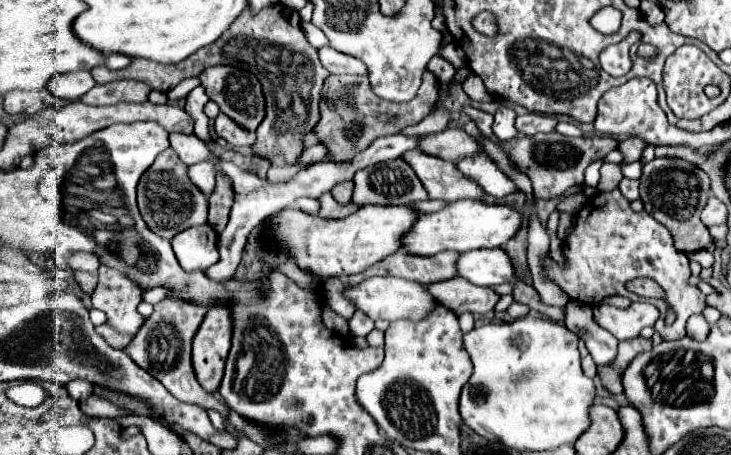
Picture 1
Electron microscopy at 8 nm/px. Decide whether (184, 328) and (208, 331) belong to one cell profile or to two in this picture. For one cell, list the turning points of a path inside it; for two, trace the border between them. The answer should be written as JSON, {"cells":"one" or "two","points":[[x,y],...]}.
{"cells":"two","points":[[208,308],[204,320],[199,324],[198,331],[195,332],[192,339],[191,356],[198,383],[208,393],[212,394]]}

